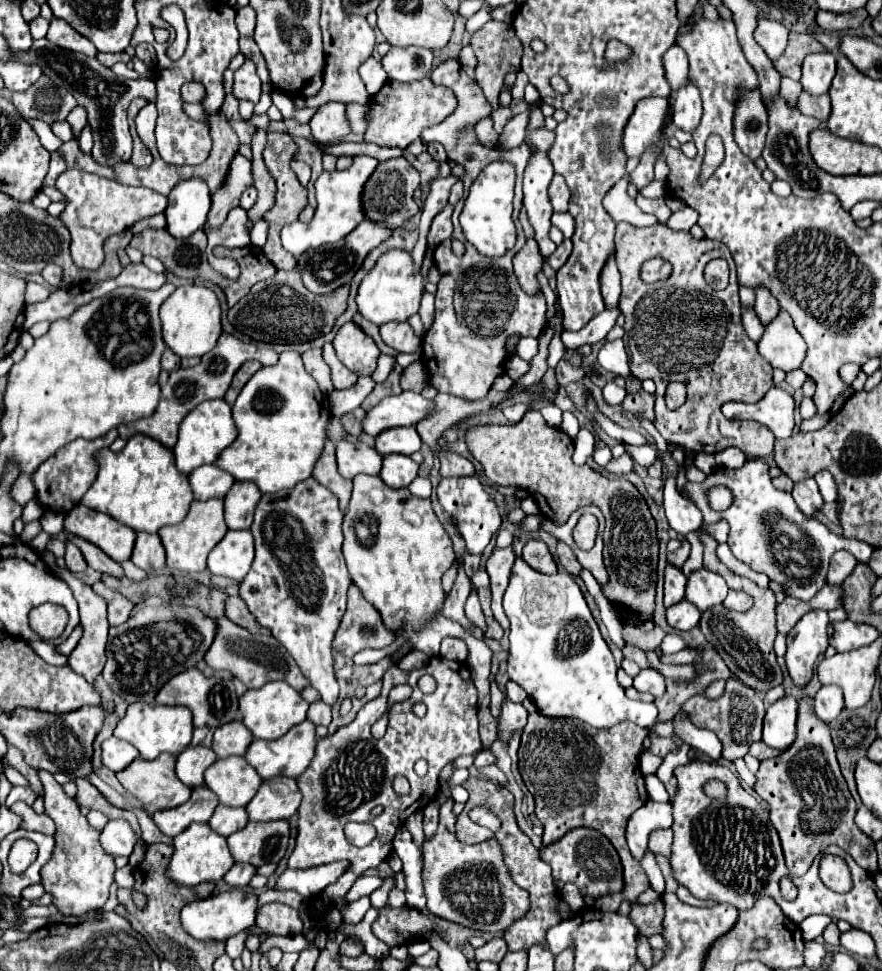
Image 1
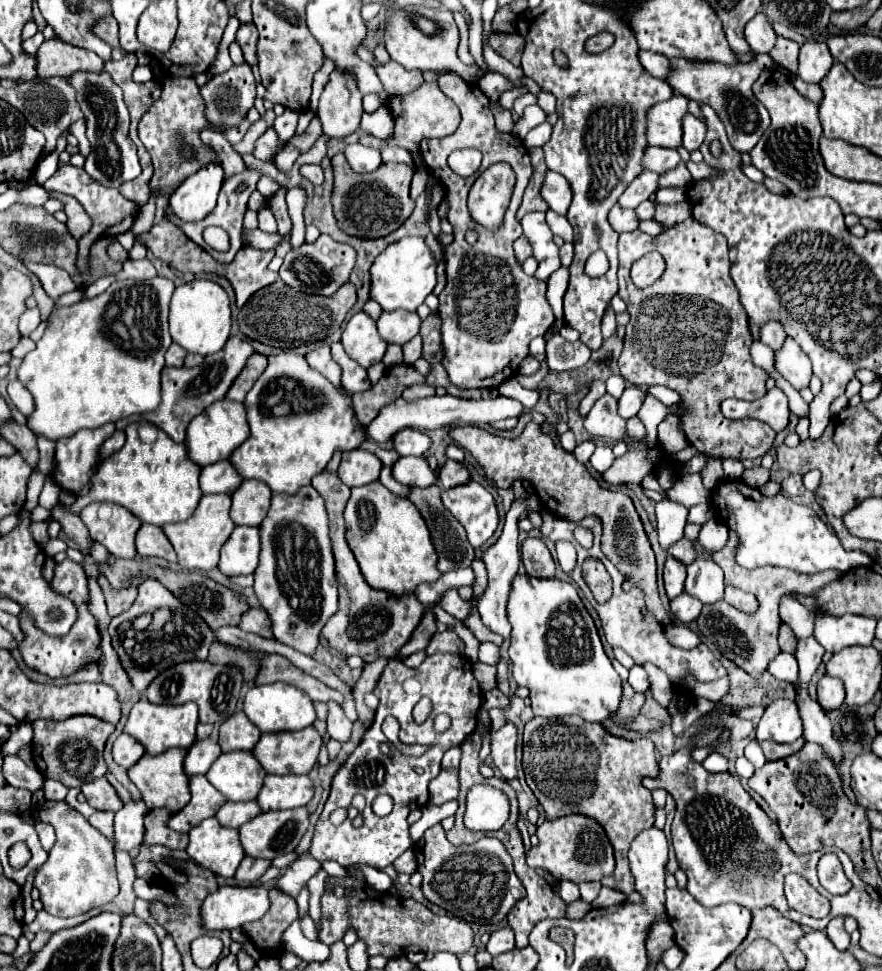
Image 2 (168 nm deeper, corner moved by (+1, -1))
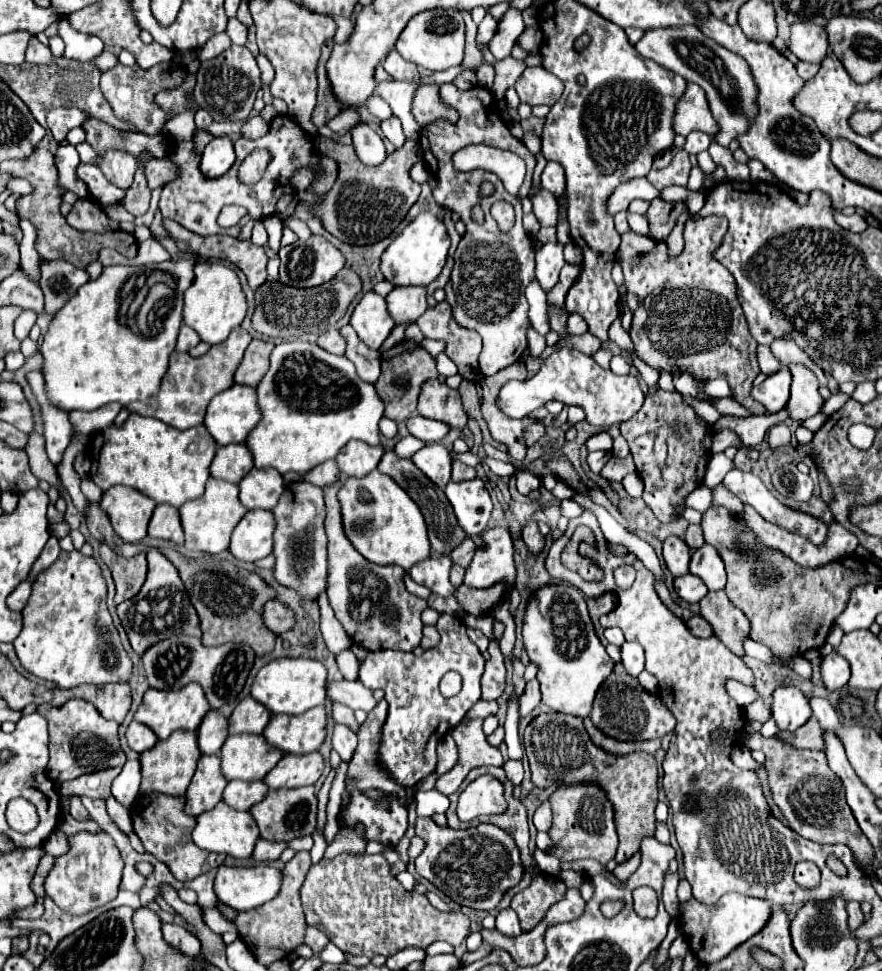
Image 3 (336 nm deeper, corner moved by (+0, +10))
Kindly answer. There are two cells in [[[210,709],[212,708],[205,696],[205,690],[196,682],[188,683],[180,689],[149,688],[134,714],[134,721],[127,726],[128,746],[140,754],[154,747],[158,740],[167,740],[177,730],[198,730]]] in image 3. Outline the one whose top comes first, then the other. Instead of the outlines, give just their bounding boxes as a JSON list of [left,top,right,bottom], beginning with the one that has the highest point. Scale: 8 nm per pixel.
[[134,682,212,740],[126,720,158,754]]

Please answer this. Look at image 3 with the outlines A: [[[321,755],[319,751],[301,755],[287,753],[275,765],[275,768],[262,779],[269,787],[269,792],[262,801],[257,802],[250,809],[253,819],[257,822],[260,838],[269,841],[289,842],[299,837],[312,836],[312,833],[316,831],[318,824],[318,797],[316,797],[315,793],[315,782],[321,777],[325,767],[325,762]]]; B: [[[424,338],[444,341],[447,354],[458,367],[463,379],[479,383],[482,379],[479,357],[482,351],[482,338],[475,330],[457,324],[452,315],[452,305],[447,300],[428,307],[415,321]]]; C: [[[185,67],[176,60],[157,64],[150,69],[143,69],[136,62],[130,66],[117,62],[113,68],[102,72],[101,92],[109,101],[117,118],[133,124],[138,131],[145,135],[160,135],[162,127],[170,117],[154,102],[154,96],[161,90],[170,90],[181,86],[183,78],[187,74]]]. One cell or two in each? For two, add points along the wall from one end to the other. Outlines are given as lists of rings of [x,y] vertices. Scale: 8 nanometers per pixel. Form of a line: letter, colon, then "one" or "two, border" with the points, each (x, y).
A: two, border (314, 786), (308, 784), (297, 788), (283, 787), (269, 790)
B: one
C: one

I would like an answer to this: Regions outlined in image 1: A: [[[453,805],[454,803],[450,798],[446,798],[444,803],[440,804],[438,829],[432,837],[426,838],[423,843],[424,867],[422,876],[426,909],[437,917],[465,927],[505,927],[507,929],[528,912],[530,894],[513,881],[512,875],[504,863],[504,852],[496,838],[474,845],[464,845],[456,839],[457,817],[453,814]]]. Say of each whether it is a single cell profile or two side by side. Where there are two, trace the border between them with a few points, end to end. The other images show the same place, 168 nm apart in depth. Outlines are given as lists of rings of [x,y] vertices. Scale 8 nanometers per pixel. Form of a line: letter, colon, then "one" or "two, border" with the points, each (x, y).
A: one

